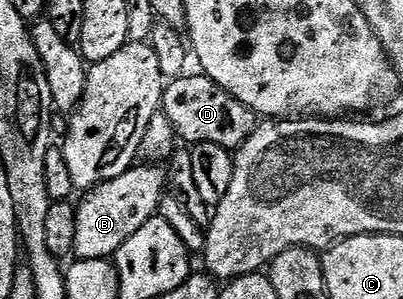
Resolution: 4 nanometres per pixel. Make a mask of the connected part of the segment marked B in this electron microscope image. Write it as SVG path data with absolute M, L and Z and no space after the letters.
M158 164L133 165L112 181L104 181L87 191L77 205L77 233L74 238L74 256L82 259L112 258L135 232L157 215L167 189L167 171Z

